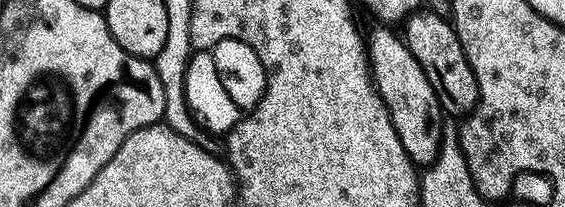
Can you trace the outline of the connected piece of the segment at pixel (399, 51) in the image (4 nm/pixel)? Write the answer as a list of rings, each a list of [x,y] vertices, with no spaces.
[[[377,26],[370,36],[368,33],[367,51],[373,85],[387,106],[395,134],[399,134],[399,142],[403,142],[403,150],[407,150],[414,164],[428,166],[435,162],[441,149],[443,109],[435,90],[431,90],[431,82],[427,82],[427,74],[423,74],[423,66],[419,66],[404,39],[393,32],[396,31],[392,27]]]

